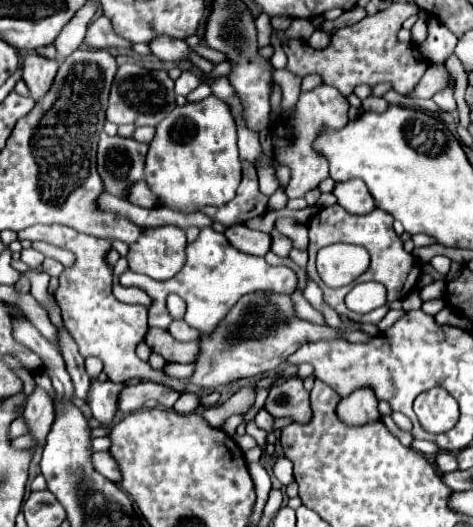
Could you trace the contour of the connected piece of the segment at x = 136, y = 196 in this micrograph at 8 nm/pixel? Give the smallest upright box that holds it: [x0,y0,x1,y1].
[127,180,157,208]

